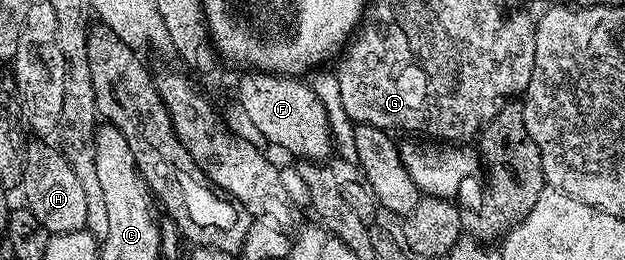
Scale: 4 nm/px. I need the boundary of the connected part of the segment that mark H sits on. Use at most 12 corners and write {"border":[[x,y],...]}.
{"border":[[49,143],[26,145],[25,207],[51,234],[81,232],[84,186]]}

